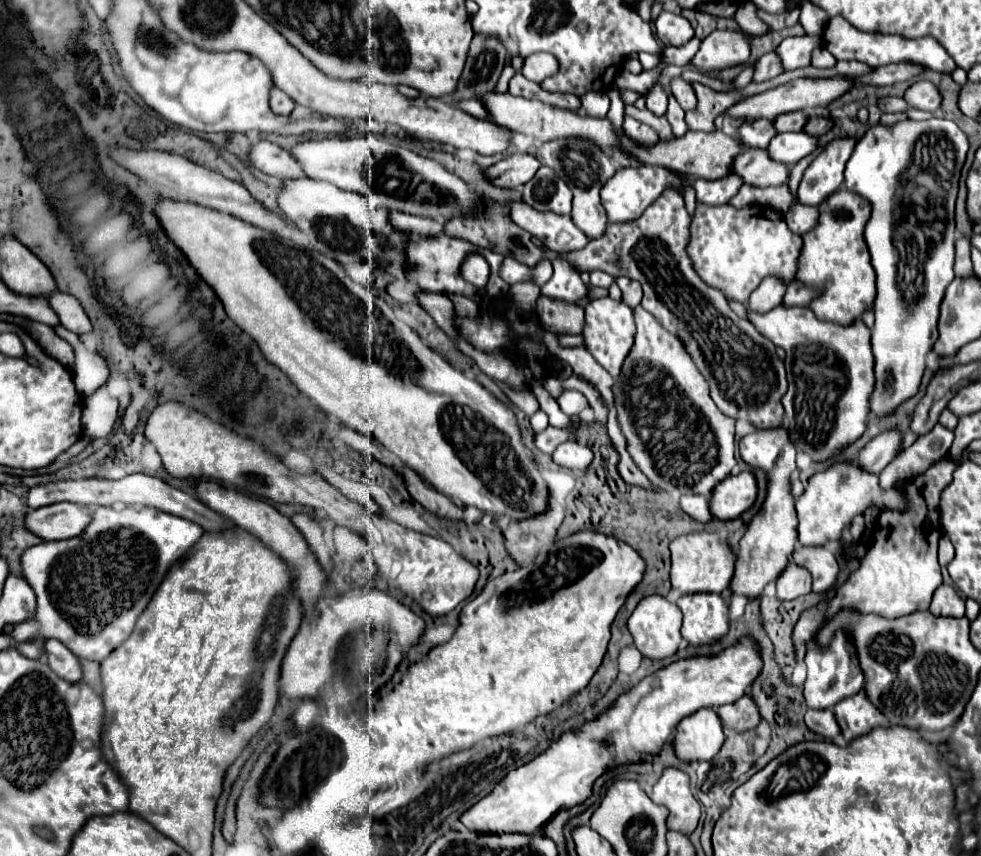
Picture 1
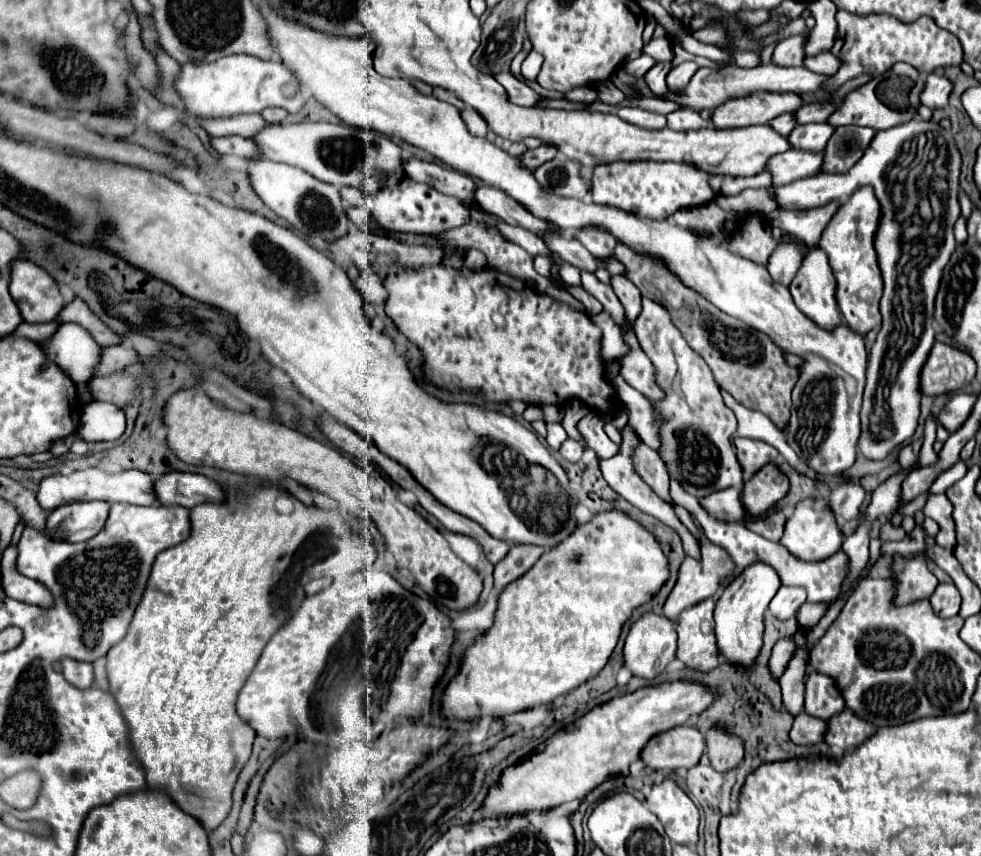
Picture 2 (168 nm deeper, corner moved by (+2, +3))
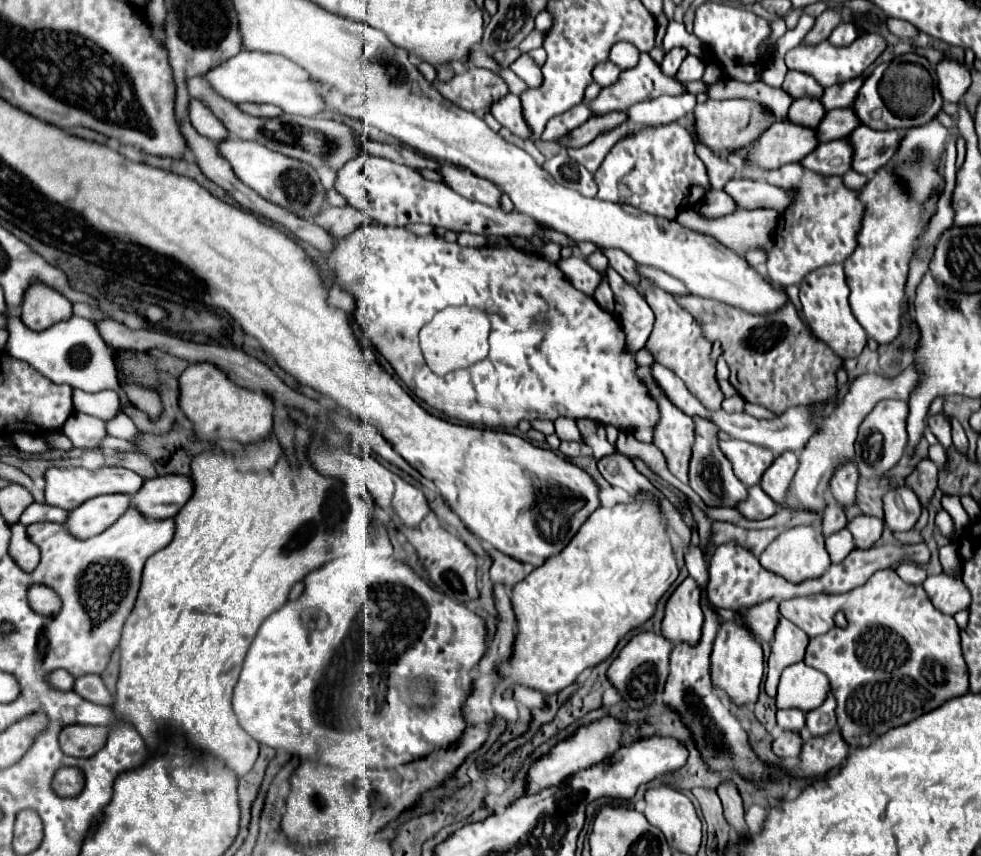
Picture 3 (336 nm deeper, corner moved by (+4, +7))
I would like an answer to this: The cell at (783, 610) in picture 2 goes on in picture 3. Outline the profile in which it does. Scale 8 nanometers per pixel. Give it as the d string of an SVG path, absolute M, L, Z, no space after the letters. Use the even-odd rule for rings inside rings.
M765 600L761 604L755 604L745 614L745 624L755 632L755 636L761 642L769 642L775 634L775 628L779 624L779 602L777 600Z

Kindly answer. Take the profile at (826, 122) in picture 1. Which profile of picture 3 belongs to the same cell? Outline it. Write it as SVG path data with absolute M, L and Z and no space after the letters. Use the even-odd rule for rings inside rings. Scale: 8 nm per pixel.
M909 52L905 54L905 60L891 60L883 62L875 68L871 76L865 78L855 102L851 108L855 108L855 114L859 116L861 124L873 128L873 130L907 130L915 126L923 126L933 120L937 110L941 110L941 96L937 102L937 96L933 92L933 66L927 62L925 56Z

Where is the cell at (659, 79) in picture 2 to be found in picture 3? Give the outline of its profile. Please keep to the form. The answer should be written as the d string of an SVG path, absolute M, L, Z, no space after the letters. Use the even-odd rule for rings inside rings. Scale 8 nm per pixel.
M673 48L673 50L669 50L669 52L663 56L663 60L661 60L661 72L663 72L665 76L675 76L677 70L679 70L681 60L683 60L685 56L687 56L687 50L685 50L685 48Z

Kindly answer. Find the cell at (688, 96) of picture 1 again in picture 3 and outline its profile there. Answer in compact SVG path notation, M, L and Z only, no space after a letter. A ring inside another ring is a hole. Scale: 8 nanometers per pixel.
M687 54L679 72L677 72L677 78L681 82L689 82L689 80L701 80L703 78L703 72L705 72L705 60L703 58L697 58L693 54Z

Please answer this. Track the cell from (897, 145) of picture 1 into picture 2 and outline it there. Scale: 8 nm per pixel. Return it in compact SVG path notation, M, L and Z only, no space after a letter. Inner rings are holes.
M913 120L913 124L901 124L897 128L889 128L889 132L877 132L865 156L845 174L821 172L817 176L801 178L791 184L773 186L773 200L783 210L807 210L825 206L833 200L847 200L859 186L867 184L875 188L875 196L881 204L883 214L877 230L875 248L885 282L881 298L883 326L869 356L867 384L861 408L861 438L859 438L859 450L869 460L885 460L895 448L907 442L917 428L919 400L921 400L921 392L917 392L917 372L921 372L921 364L925 364L925 356L929 356L929 348L935 344L935 332L937 332L937 324L933 318L935 294L939 288L941 272L955 248L953 224L961 214L957 202L959 166L961 166L961 154L957 150L953 136L949 136L935 122Z

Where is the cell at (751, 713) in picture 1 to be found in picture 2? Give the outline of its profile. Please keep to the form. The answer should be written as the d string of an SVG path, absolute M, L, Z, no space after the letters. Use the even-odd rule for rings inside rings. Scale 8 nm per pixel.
M705 732L703 734L705 742L707 742L707 752L709 752L709 760L711 766L719 772L727 772L731 768L737 768L739 762L743 760L743 752L741 752L741 740L737 740L735 736L721 736L721 732Z

